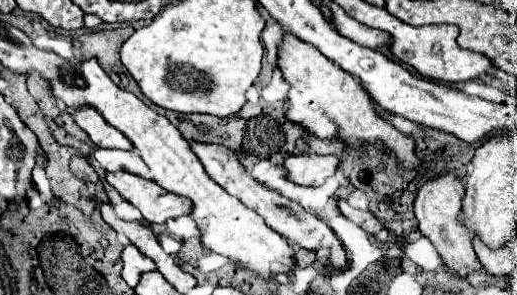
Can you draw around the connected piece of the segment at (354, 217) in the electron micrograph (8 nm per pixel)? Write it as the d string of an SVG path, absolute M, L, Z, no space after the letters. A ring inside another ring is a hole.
M337 199L337 207L339 207L339 211L341 211L341 215L343 215L343 217L347 217L349 221L357 223L359 227L363 227L369 235L375 235L375 237L377 237L377 235L383 231L381 221L379 221L373 213L357 211L357 209L349 207L349 203L347 203L345 199Z

